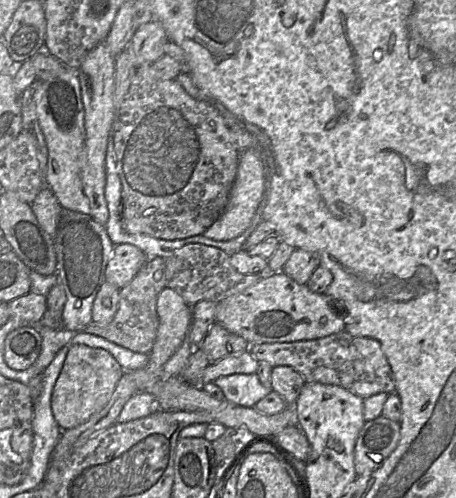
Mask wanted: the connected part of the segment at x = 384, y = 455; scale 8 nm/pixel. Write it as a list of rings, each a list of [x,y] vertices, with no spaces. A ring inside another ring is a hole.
[[[383,415],[366,421],[354,449],[354,466],[358,476],[378,469],[395,450],[400,439],[400,422]]]

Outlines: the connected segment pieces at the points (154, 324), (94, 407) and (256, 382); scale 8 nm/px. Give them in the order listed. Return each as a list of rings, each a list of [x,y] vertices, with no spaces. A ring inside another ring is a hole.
[[[159,256],[147,258],[136,276],[120,289],[118,309],[113,320],[107,325],[91,323],[86,330],[133,352],[149,354],[159,326],[156,309],[157,297],[165,287],[165,258]]]
[[[84,344],[70,345],[51,396],[52,413],[60,429],[64,431],[84,423],[106,405],[123,373],[122,366],[108,351]]]
[[[256,373],[220,376],[213,383],[220,387],[229,403],[243,407],[254,407],[272,391],[262,385]]]

